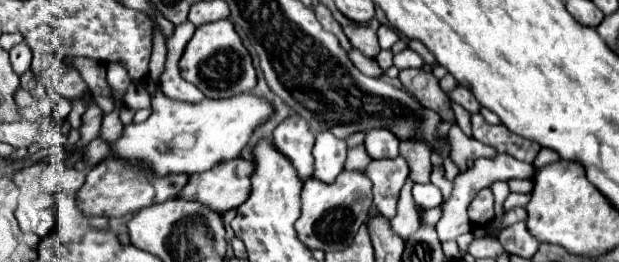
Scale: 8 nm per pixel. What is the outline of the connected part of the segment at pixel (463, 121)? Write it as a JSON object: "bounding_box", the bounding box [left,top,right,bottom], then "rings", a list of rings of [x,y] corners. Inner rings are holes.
{"bounding_box":[452,102,472,136],"rings":[[[452,102],[452,110],[454,110],[454,116],[456,116],[456,124],[460,126],[460,130],[466,134],[466,136],[472,136],[472,130],[470,130],[470,114],[456,102]]]}

